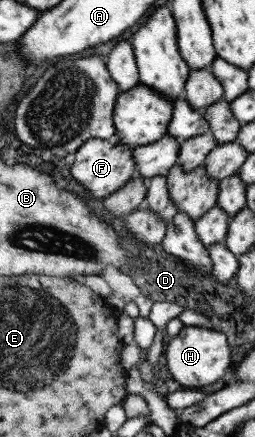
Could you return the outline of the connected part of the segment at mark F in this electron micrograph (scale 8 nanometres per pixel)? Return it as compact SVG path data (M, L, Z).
M115 137L103 141L100 138L90 138L73 154L75 161L70 164L69 172L71 178L81 184L93 198L109 196L120 190L135 174L135 163L133 163L131 151L125 146L118 144Z

